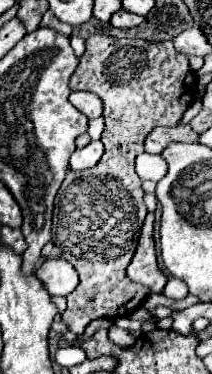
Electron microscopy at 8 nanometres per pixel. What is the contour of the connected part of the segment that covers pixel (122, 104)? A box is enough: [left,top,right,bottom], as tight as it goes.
[52,35,196,333]

